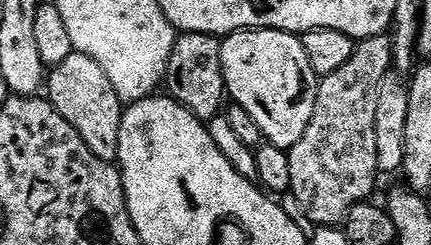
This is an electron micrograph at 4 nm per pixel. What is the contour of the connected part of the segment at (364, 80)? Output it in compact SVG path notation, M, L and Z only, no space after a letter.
M388 34L376 35L370 39L360 40L354 46L351 61L347 61L343 69L335 69L335 73L324 76L317 84L317 100L311 125L307 125L307 133L303 133L303 137L299 137L294 147L288 148L288 152L291 161L289 191L294 201L301 206L302 213L311 222L317 223L313 225L318 228L344 224L351 209L374 198L373 190L377 187L377 175L379 176L381 171L377 136L379 97L383 93L383 85L390 78L389 71L393 70L392 38Z

